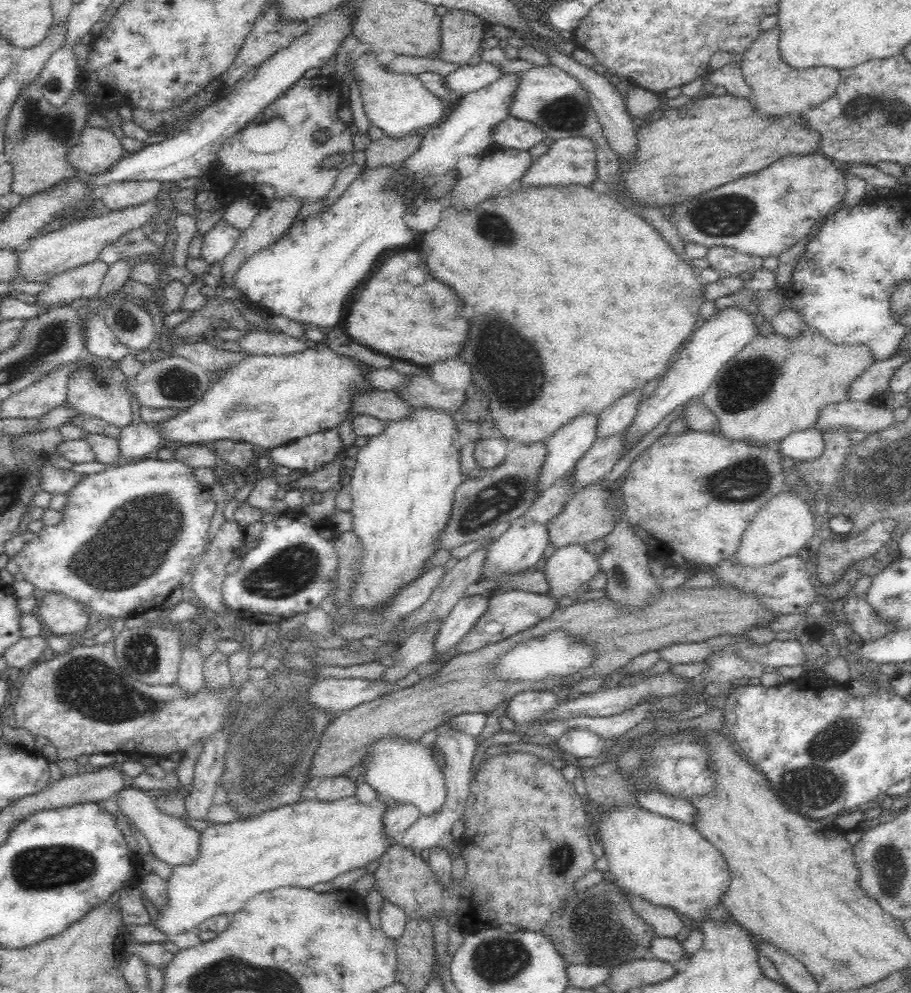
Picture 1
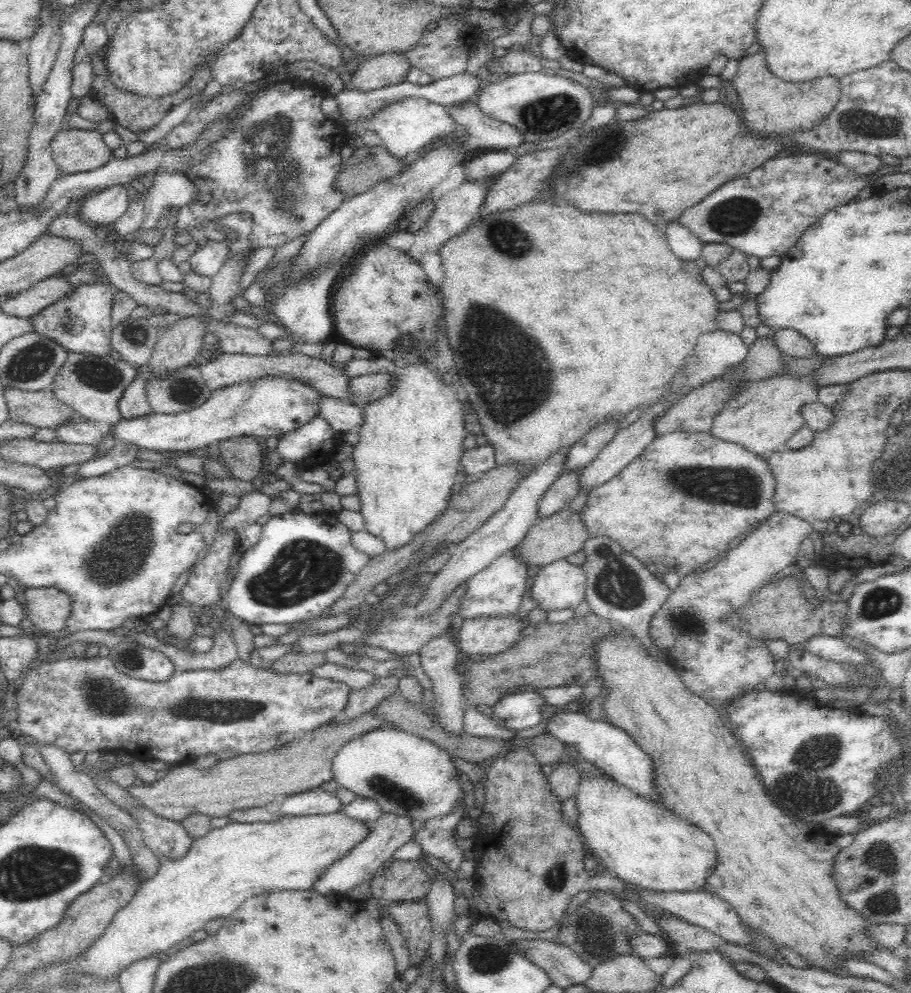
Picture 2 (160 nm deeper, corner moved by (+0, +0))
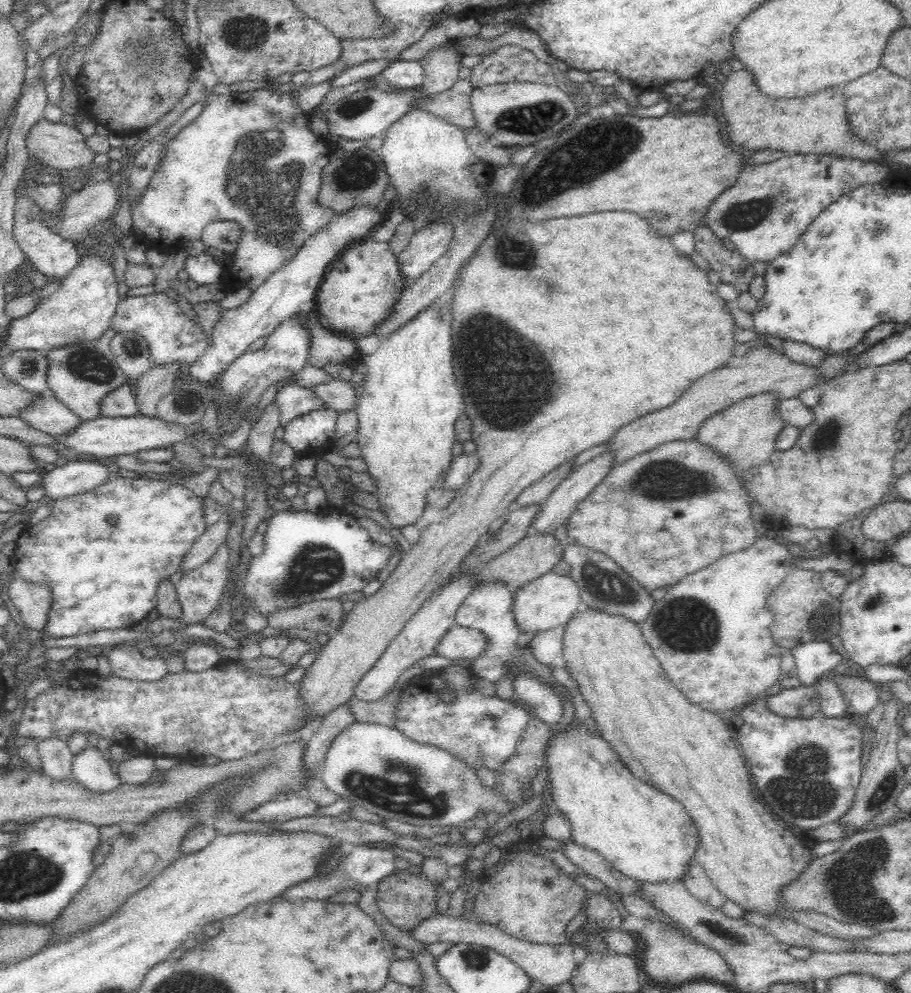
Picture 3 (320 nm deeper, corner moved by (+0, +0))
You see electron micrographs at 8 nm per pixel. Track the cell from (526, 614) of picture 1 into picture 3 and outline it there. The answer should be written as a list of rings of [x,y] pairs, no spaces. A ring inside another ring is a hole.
[[[454,625],[435,646],[438,656],[450,660],[471,660],[476,658],[487,645],[486,637],[474,628]]]

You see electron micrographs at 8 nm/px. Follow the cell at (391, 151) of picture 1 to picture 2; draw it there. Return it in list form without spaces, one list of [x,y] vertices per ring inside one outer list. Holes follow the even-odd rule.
[[[383,144],[371,147],[366,145],[362,148],[353,150],[353,154],[346,160],[342,161],[339,173],[335,176],[335,190],[339,190],[344,194],[358,195],[372,188],[376,182],[392,179],[402,172],[402,160],[404,158],[396,158],[392,156]]]

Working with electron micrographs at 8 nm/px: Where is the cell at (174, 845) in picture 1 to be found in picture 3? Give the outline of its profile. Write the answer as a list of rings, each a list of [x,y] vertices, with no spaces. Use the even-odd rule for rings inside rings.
[[[92,746],[73,756],[71,771],[76,783],[97,793],[110,792],[122,783],[112,772],[108,755]]]

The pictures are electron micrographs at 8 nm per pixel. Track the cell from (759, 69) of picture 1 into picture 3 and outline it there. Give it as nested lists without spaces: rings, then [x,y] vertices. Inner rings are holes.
[[[742,68],[739,71],[732,71],[722,85],[719,102],[722,104],[724,120],[729,125],[727,128],[729,131],[728,138],[735,144],[735,147],[743,149],[747,153],[771,148],[772,150],[789,152],[790,155],[820,154],[831,155],[832,157],[841,156],[842,159],[852,157],[873,163],[884,163],[882,152],[868,143],[856,139],[857,136],[854,135],[854,131],[847,120],[845,98],[840,85],[822,88],[820,92],[804,97],[770,98],[760,92],[758,85],[754,82],[752,72],[748,68]]]

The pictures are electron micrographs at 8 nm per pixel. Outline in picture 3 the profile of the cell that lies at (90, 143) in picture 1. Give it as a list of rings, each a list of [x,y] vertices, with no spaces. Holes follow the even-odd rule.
[[[42,117],[28,132],[25,151],[29,159],[37,158],[48,169],[72,170],[93,165],[96,152],[84,140],[77,128]]]

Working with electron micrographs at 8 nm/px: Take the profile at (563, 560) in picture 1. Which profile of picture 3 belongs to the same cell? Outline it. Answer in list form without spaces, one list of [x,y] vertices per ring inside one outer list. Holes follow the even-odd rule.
[[[547,572],[534,580],[531,580],[519,589],[515,590],[512,613],[514,615],[520,633],[544,632],[550,628],[568,623],[583,607],[579,586],[572,580],[570,574],[556,574]]]

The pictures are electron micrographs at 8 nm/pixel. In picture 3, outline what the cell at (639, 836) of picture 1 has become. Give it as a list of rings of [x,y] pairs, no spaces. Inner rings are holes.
[[[572,721],[564,733],[550,736],[545,746],[553,811],[570,821],[571,840],[600,854],[617,872],[640,883],[684,882],[700,846],[693,819],[677,800],[635,777],[611,744],[600,734],[590,733],[586,725],[587,722],[576,725]]]

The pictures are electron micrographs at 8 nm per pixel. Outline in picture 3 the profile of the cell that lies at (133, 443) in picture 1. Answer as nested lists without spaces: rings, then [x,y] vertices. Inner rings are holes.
[[[71,458],[44,469],[45,476],[39,482],[45,490],[44,501],[60,500],[90,492],[99,484],[106,483],[110,476],[109,466],[102,466],[97,460]]]

